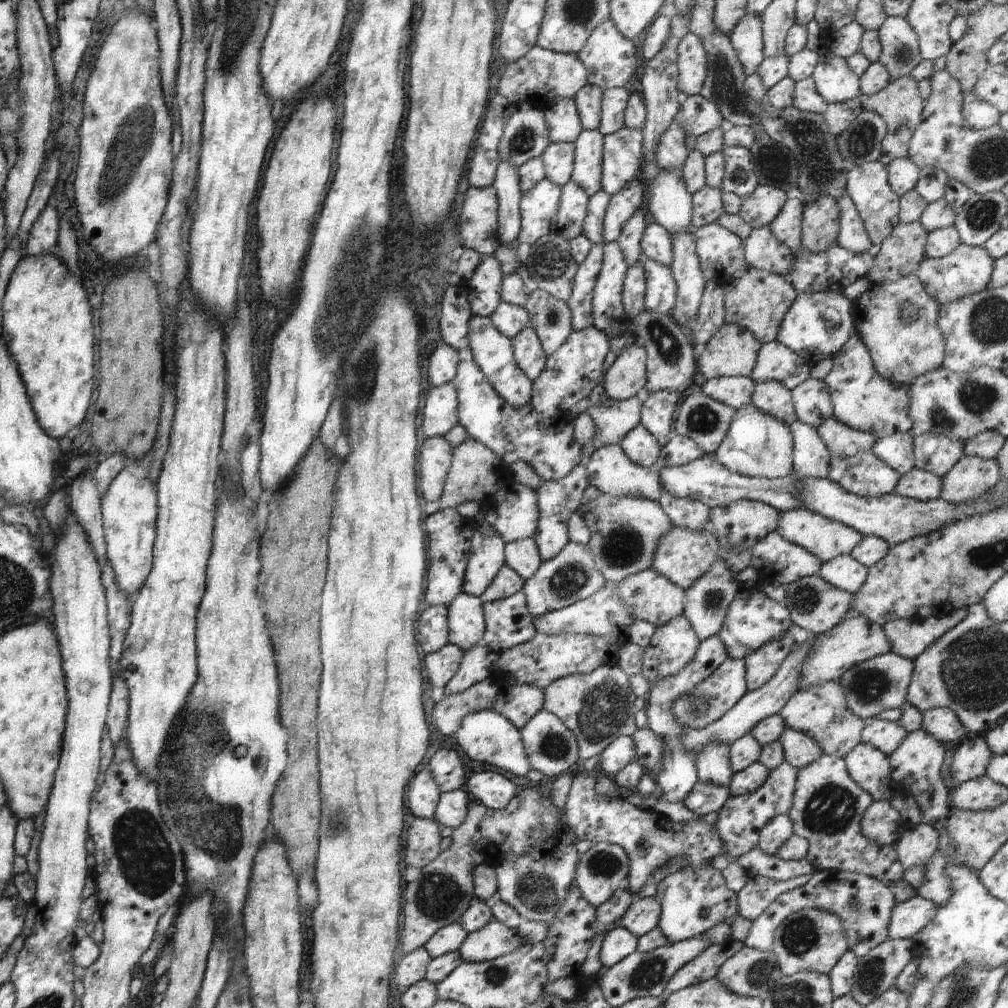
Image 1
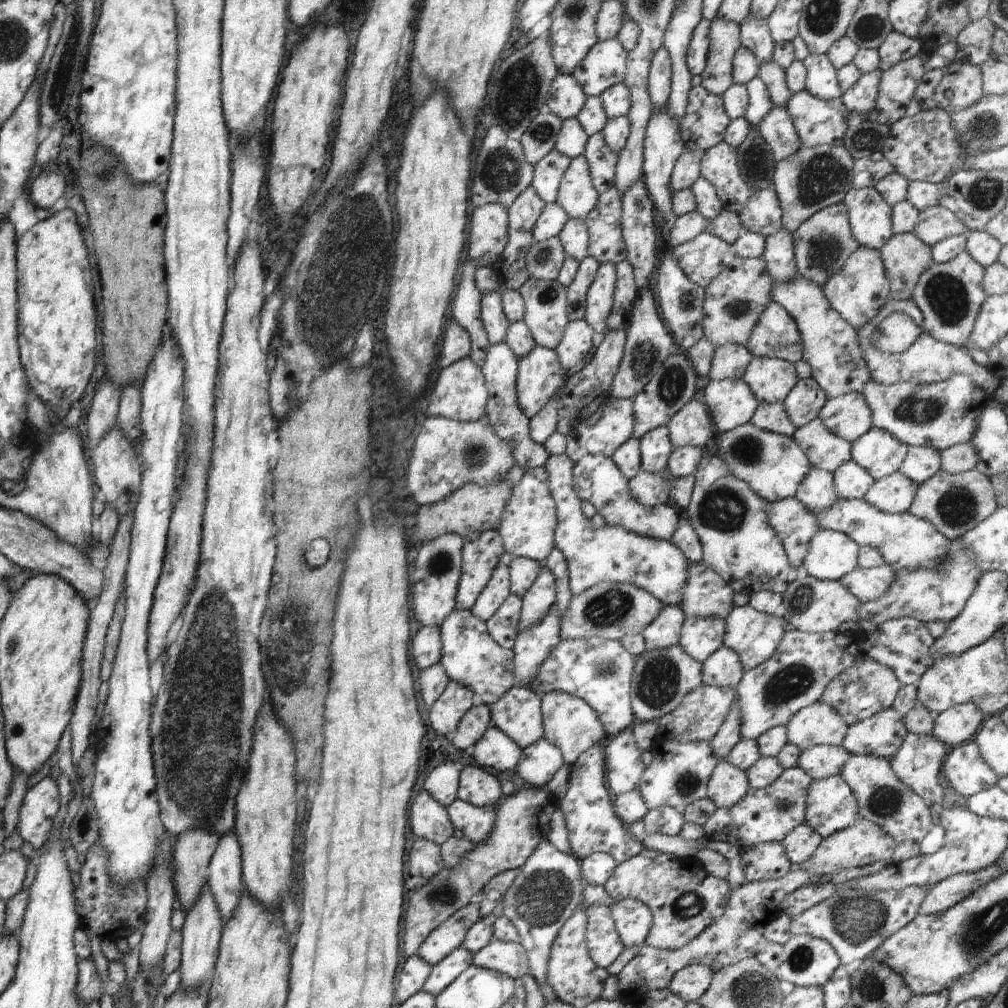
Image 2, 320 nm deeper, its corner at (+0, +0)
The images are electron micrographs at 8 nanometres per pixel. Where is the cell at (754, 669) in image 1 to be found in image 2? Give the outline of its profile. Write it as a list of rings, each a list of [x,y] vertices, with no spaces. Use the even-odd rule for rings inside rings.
[[[738,694],[734,696],[734,703],[726,716],[726,721],[710,742],[712,752],[718,756],[718,761],[726,760],[730,750],[741,740],[740,726],[742,726],[742,712],[738,706]]]

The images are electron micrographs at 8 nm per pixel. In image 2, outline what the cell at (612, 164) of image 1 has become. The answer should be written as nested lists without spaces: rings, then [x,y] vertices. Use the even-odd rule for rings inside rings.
[[[602,132],[589,137],[583,156],[588,160],[592,185],[596,188],[598,195],[613,188],[619,154],[612,152]]]

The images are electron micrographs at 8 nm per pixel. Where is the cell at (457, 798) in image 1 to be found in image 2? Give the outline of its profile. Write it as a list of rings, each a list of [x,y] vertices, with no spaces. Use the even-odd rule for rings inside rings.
[[[457,799],[446,807],[450,821],[473,844],[484,842],[494,828],[495,806],[476,807]]]

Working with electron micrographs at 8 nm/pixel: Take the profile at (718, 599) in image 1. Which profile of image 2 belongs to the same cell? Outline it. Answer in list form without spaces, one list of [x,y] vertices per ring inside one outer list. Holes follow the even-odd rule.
[[[718,616],[686,617],[680,632],[680,645],[690,658],[704,662],[723,646],[725,620]]]

